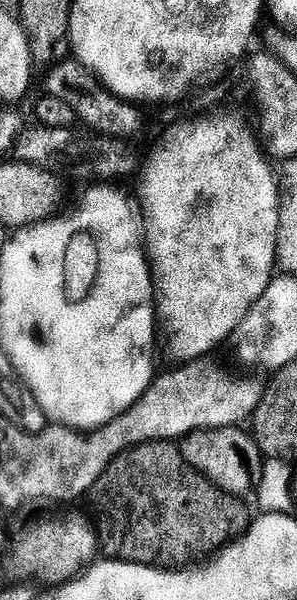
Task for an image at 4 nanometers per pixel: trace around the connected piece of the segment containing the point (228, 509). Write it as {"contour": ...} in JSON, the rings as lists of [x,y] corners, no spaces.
{"contour":[[[171,441],[127,447],[110,463],[105,473],[97,477],[89,492],[90,499],[91,511],[95,514],[93,527],[97,532],[98,550],[102,554],[104,551],[108,560],[136,563],[142,567],[183,569],[198,564],[234,543],[253,519],[244,500],[234,499],[197,473],[197,469],[185,461],[182,446]]]}

